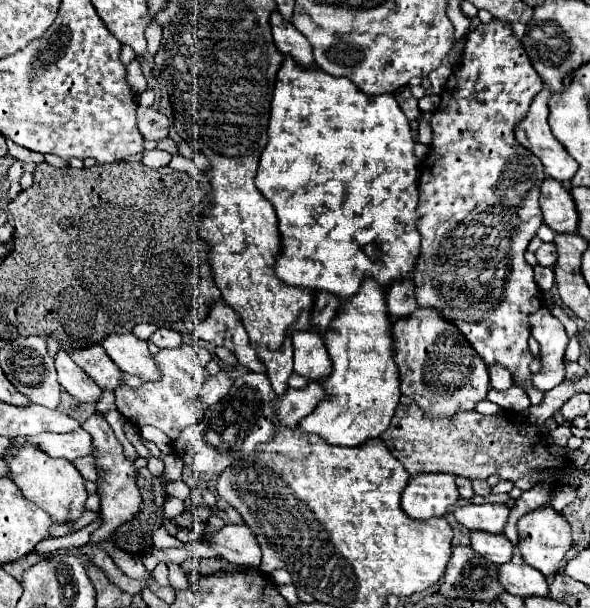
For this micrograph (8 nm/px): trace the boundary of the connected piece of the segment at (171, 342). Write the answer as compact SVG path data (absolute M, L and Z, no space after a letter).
M158 329L158 331L154 331L150 341L154 341L158 347L180 347L184 343L182 335L172 331L172 329Z

